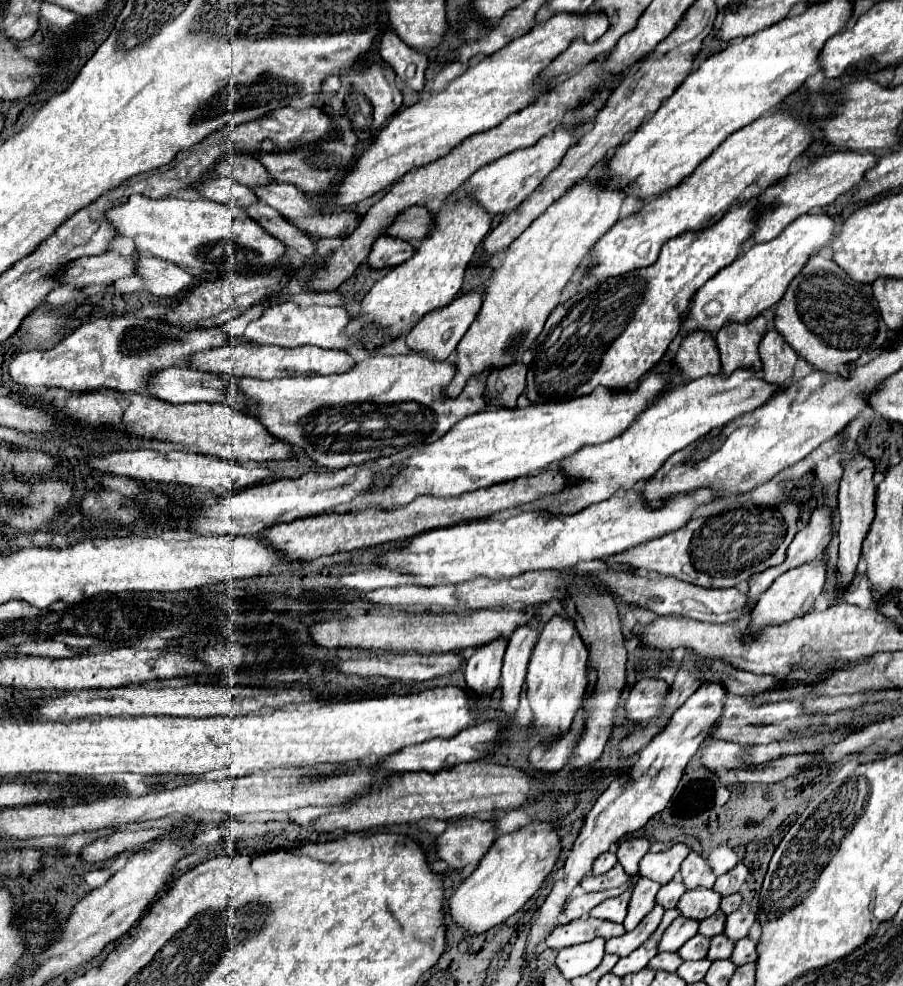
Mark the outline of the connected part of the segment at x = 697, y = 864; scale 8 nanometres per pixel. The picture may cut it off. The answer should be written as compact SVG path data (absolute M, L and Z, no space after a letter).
M691 851L687 855L687 859L681 863L681 875L683 875L683 883L687 885L687 889L695 889L695 887L713 887L717 875L713 873L713 869L709 867L709 863L695 851Z

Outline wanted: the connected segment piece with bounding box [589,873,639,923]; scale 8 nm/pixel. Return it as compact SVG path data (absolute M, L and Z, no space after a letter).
M635 873L631 877L631 885L619 895L619 897L611 897L611 899L605 899L601 905L597 905L597 909L593 909L593 913L589 913L591 917L597 917L597 919L607 919L607 921L613 921L613 923L623 923L623 919L627 917L627 907L629 907L629 901L631 901L631 893L633 893L633 887L637 885L637 879L639 879L639 873Z

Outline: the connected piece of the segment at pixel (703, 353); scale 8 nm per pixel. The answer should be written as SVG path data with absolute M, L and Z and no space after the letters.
M691 331L681 337L681 345L675 353L675 363L679 365L685 379L699 379L709 373L719 373L719 351L715 337L705 331Z

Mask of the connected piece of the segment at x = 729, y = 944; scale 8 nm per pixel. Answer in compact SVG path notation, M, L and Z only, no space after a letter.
M721 933L721 935L717 935L717 937L711 939L711 947L709 947L707 957L709 957L711 961L729 959L731 953L733 953L733 945L735 945L735 943L733 943L725 933Z

